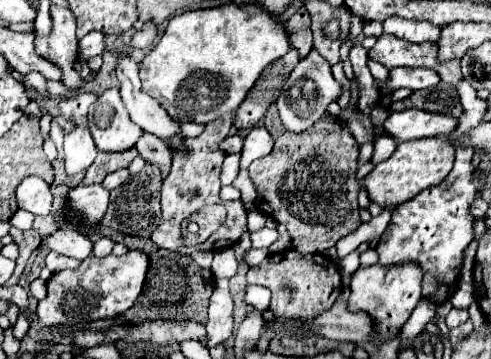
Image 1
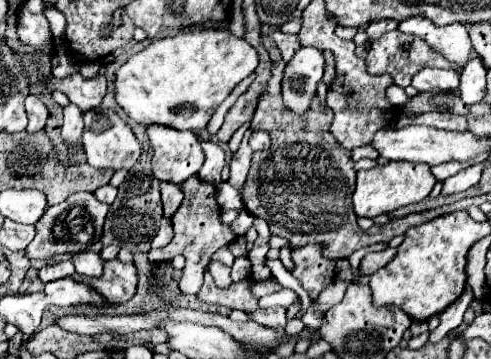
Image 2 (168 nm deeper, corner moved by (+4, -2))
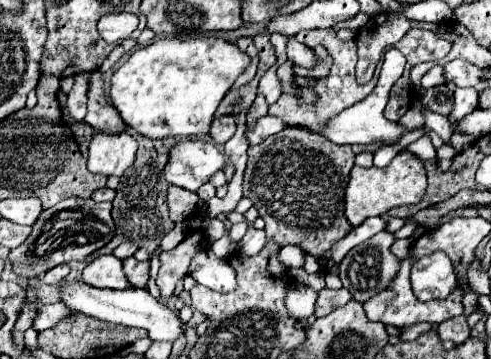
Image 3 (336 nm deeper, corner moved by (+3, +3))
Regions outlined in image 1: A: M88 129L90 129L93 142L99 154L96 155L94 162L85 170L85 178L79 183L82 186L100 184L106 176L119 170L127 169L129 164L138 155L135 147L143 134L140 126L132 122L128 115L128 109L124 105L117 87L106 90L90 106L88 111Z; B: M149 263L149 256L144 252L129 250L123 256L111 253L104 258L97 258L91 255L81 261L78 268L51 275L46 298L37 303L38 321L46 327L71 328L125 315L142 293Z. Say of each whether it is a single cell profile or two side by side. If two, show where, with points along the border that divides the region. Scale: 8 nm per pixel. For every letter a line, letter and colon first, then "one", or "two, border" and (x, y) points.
A: two, border (134, 149), (125, 149), (122, 152), (99, 153)
B: one

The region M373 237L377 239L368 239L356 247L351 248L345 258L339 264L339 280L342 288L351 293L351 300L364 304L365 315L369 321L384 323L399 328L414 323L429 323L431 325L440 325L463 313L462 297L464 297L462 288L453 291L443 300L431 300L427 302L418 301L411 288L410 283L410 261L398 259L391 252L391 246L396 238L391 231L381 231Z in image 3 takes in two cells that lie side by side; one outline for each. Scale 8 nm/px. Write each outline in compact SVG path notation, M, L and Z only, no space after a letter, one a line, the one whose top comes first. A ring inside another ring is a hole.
M384 230L376 233L373 237L379 237L379 243L377 243L377 239L368 239L364 243L360 243L360 245L351 248L339 264L338 276L342 288L351 293L351 300L361 304L365 304L369 299L387 290L390 282L395 280L402 261L391 252L391 246L396 241L394 233Z
M402 260L398 274L395 280L390 282L387 290L365 302L365 315L369 321L384 323L397 328L414 325L414 323L422 323L423 321L431 325L440 325L440 323L447 321L447 319L457 317L457 315L463 313L462 297L464 297L464 294L461 287L453 291L447 299L427 302L418 301L411 288L410 271L410 261Z

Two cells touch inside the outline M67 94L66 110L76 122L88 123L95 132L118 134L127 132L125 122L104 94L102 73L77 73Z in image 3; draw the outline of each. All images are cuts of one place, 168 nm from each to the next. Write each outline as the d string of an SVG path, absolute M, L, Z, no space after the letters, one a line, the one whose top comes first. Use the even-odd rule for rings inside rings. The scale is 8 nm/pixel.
M93 71L88 88L87 114L84 123L88 123L95 132L118 134L127 132L125 122L104 94L102 73Z
M83 72L72 76L73 84L67 94L66 110L76 122L84 122L84 117L87 114L91 74L92 72Z

